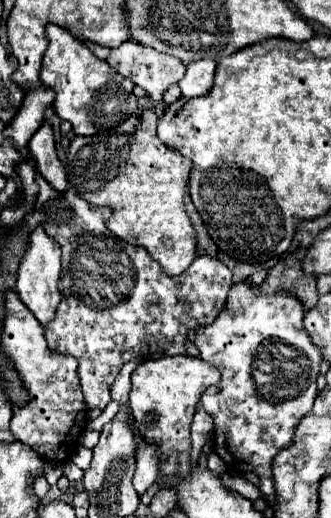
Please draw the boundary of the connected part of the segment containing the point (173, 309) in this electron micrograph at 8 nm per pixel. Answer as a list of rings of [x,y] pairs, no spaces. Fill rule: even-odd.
[[[39,176],[39,194],[35,200],[35,208],[25,218],[29,230],[33,230],[35,226],[43,226],[47,236],[51,236],[63,250],[63,274],[59,290],[69,290],[69,292],[61,298],[53,322],[49,322],[49,326],[43,326],[47,344],[55,352],[77,358],[79,362],[77,374],[85,402],[89,408],[101,408],[101,410],[111,402],[111,384],[125,362],[155,352],[165,352],[167,356],[187,354],[185,340],[189,332],[189,322],[197,322],[197,326],[213,322],[217,314],[223,310],[227,292],[233,286],[231,270],[211,256],[197,256],[189,266],[189,270],[181,274],[181,278],[171,278],[163,274],[161,266],[145,250],[127,244],[109,232],[107,228],[109,216],[111,216],[109,208],[93,206],[83,198],[79,198],[73,190],[59,194]]]

